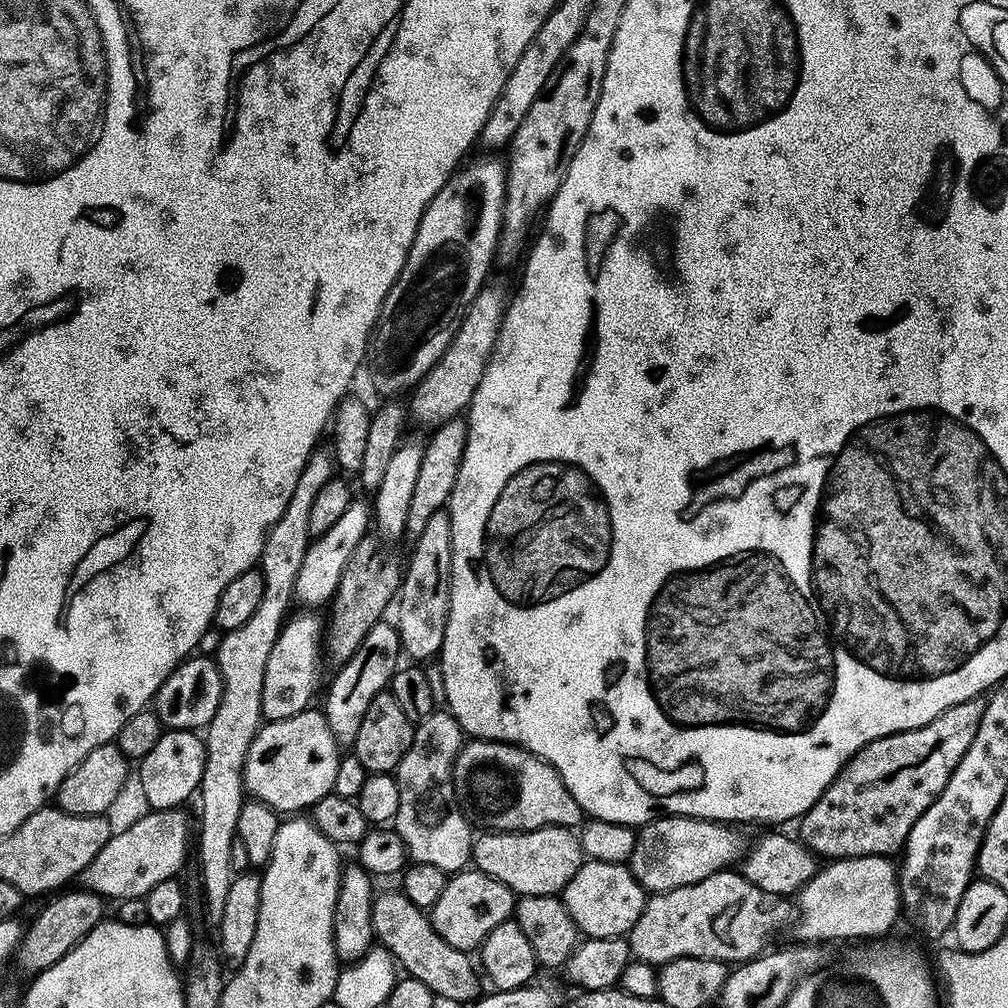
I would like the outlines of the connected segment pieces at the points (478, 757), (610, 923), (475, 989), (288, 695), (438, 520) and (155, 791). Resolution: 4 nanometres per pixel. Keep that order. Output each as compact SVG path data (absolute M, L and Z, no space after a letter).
M469 739L456 756L452 779L460 807L469 821L480 830L529 832L535 828L575 829L586 816L574 794L566 790L566 782L562 782L558 770L517 744Z
M585 859L578 874L574 874L574 878L570 878L570 882L564 888L562 899L570 918L574 918L585 937L593 940L615 940L627 937L634 922L638 922L646 903L646 890L634 878L627 863L615 864Z
M403 891L384 892L381 896L379 893L373 899L372 931L375 939L387 948L397 965L407 975L418 978L418 982L426 982L426 986L430 986L430 990L441 1001L453 1000L456 1004L467 1005L481 995L481 977L473 957L443 940L434 930L429 913L414 906L414 902L410 902Z
M304 614L308 616L293 615L285 623L284 629L278 634L274 642L274 650L270 650L270 658L266 662L266 678L262 678L262 712L261 717L265 721L290 718L305 711L320 684L320 660L322 664L322 620L320 622L316 614Z
M441 510L431 515L422 534L415 537L413 544L416 545L412 548L412 557L406 560L406 567L402 572L394 623L400 634L403 655L407 659L409 656L412 659L409 661L412 662L428 662L439 653L448 621L448 585L452 578L452 519L448 517L447 511Z
M192 730L161 731L158 742L154 742L154 750L139 761L140 792L139 795L149 803L152 810L180 808L188 799L197 795L200 779L204 773L206 750L204 741Z

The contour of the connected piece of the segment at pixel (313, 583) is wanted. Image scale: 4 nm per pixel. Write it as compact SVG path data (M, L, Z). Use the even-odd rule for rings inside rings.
M353 502L349 504L346 514L338 518L330 530L319 538L313 539L306 550L306 556L302 558L302 566L298 570L296 579L295 599L305 604L305 609L312 610L315 604L327 605L336 593L338 578L342 578L342 570L346 562L350 562L350 556L354 554L354 548L360 540L365 539L370 532L370 508L366 503Z

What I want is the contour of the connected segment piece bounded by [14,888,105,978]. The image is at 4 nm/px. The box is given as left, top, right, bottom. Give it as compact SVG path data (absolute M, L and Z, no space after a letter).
M75 888L59 893L35 918L30 928L25 927L14 953L15 963L24 964L28 978L44 972L68 953L86 934L99 924L105 915L103 897L85 888Z

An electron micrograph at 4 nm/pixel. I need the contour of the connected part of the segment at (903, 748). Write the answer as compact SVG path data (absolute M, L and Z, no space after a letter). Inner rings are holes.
M975 696L950 706L950 710L926 722L926 726L895 732L859 748L810 811L799 817L799 839L828 862L899 853L911 827L942 794L950 774L954 774L966 750L970 750L987 705L984 696Z

